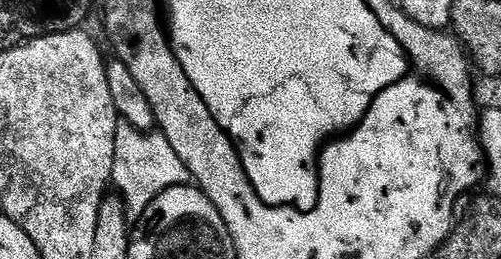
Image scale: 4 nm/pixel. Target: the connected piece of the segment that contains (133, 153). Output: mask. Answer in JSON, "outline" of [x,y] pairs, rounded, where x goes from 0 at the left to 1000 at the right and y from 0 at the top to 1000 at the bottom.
{"outline":[[[240,471],[232,494],[228,537],[228,660],[224,664],[224,714],[242,776],[248,784],[248,811],[255,819],[257,842],[277,846],[339,722],[371,714],[383,699],[379,660],[363,614],[355,614],[355,583],[339,568],[339,537],[331,537],[317,506],[285,514],[281,498],[259,490],[259,475]]]}

